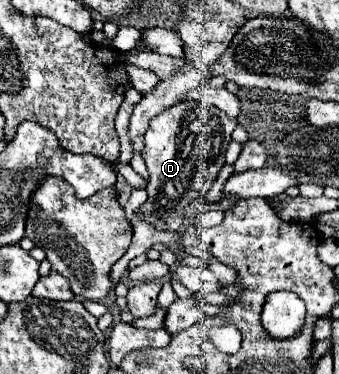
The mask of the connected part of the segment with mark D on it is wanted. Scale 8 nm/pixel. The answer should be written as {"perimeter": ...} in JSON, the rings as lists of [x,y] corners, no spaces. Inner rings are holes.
{"perimeter":[[[196,100],[178,102],[172,108],[166,108],[160,116],[152,118],[142,150],[142,158],[146,160],[150,174],[148,200],[136,214],[142,212],[142,220],[152,222],[156,228],[176,232],[184,222],[186,206],[210,190],[212,182],[204,176],[204,172],[210,168],[210,164],[224,162],[230,134],[236,124],[236,120],[224,116],[224,112],[220,112],[216,106],[200,104]]]}

